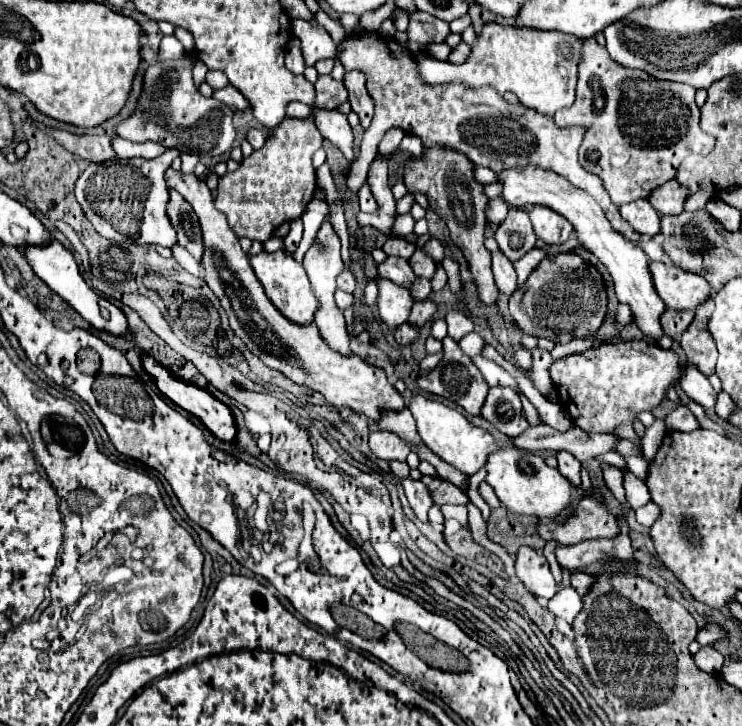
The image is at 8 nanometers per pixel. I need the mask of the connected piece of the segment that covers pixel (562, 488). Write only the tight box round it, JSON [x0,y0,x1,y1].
[485,448,573,520]

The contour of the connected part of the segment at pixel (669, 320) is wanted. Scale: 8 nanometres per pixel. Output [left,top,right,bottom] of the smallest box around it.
[659,310,693,338]

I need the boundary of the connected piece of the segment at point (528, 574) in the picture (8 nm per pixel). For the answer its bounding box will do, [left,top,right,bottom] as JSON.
[515,546,557,600]

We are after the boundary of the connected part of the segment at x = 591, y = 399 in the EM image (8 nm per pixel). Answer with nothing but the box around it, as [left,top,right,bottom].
[549,342,679,432]

